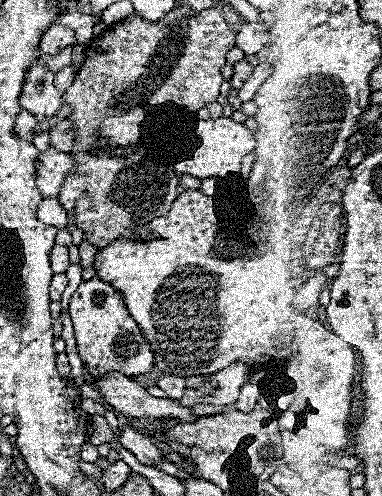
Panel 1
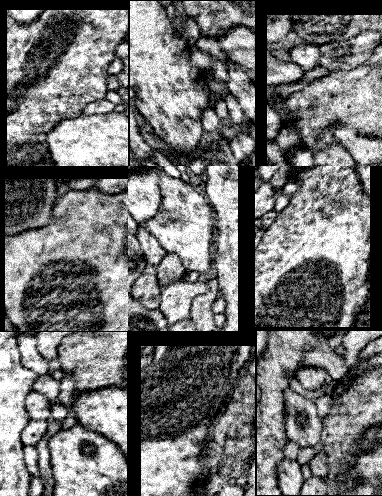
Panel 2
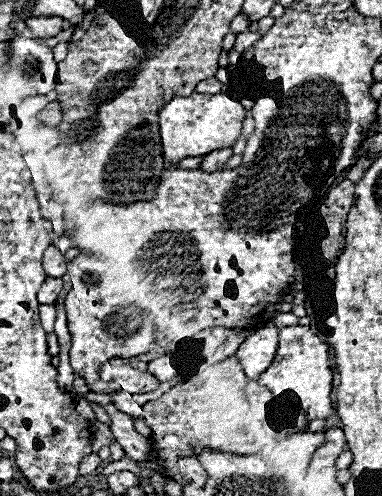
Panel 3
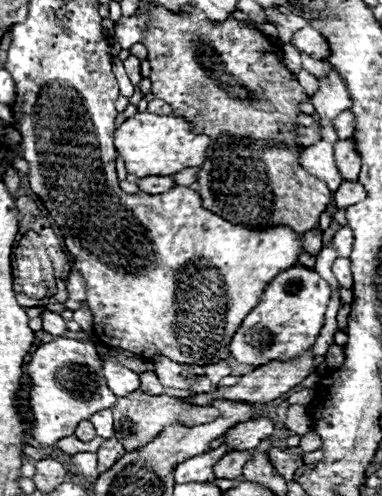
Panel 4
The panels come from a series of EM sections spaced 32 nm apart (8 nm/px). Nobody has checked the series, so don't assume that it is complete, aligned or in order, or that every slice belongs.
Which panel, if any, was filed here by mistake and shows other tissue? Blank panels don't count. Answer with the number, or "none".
none

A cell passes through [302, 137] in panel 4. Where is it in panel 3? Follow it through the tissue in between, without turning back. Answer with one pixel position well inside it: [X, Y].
[53, 115]

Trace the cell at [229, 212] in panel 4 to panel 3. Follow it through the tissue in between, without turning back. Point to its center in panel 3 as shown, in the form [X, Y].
[134, 54]

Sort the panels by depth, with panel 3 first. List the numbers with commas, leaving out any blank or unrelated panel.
3, 2, 1, 4

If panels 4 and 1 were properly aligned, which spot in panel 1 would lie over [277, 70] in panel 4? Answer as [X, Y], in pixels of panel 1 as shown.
[94, 71]

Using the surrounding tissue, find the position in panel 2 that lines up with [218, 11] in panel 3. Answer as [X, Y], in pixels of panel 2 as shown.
[101, 37]

